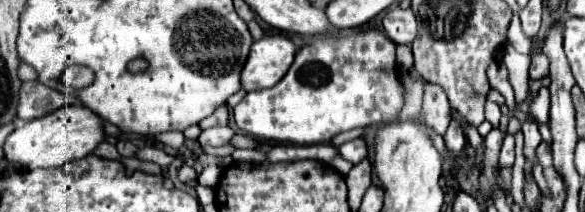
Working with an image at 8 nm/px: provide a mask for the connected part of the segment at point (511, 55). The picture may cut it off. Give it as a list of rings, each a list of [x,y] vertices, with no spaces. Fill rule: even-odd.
[[[505,41],[505,55],[503,55],[503,63],[505,67],[509,69],[509,81],[515,89],[515,103],[521,105],[529,99],[529,87],[527,87],[527,81],[529,81],[529,75],[527,75],[527,69],[529,69],[529,57],[527,55],[521,55],[517,53],[509,41]]]

